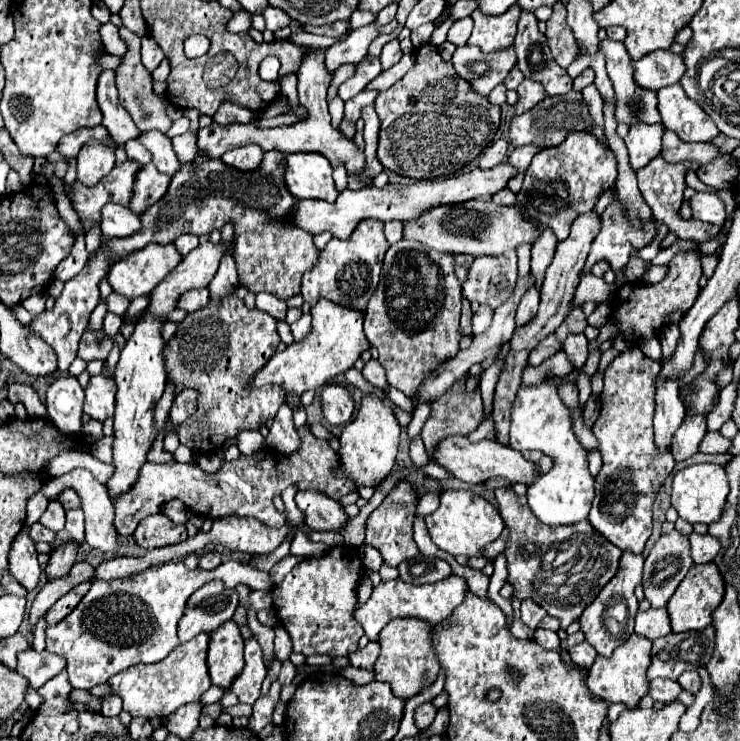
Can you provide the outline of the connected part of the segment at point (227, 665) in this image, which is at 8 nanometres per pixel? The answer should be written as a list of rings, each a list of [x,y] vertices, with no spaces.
[[[234,620],[224,622],[224,626],[216,628],[210,636],[208,646],[208,674],[210,682],[228,690],[232,680],[244,668],[244,640],[240,636],[238,624]]]

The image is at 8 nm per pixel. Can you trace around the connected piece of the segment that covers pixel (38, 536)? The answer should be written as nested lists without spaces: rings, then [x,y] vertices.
[[[36,522],[36,524],[32,524],[32,528],[30,528],[30,536],[32,536],[34,542],[48,542],[48,544],[52,544],[56,534],[54,534],[52,530],[44,528],[40,522]]]

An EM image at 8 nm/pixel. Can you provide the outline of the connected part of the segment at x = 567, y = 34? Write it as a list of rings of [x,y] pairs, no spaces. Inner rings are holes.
[[[556,2],[552,6],[552,16],[546,20],[546,26],[548,26],[546,30],[548,46],[556,64],[562,68],[568,68],[570,62],[576,60],[578,56],[578,46],[572,34],[572,28],[566,22],[566,10],[562,2]]]

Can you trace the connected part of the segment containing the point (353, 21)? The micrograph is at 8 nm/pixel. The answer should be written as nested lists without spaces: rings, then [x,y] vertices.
[[[356,10],[350,17],[349,24],[350,27],[354,29],[370,24],[374,22],[375,19],[376,15],[373,14],[372,12]]]

